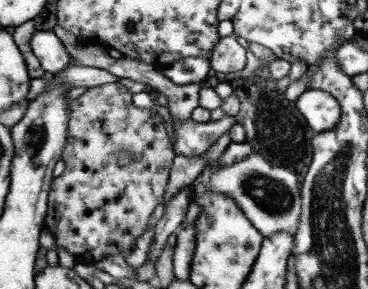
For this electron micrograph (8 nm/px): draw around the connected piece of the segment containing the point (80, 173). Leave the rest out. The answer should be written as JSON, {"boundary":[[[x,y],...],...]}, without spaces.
{"boundary":[[[115,82],[87,88],[77,98],[69,100],[67,138],[59,154],[64,169],[49,184],[47,213],[42,228],[52,235],[55,250],[62,247],[88,263],[96,263],[107,255],[125,258],[133,249],[137,237],[145,231],[151,213],[157,204],[162,204],[169,169],[175,157],[161,116],[151,108],[135,107],[131,95],[127,85]]]}

